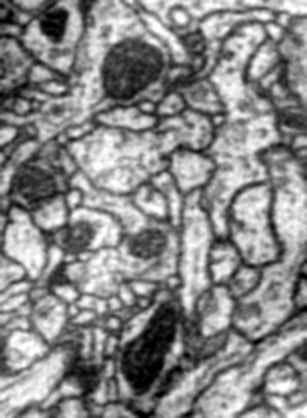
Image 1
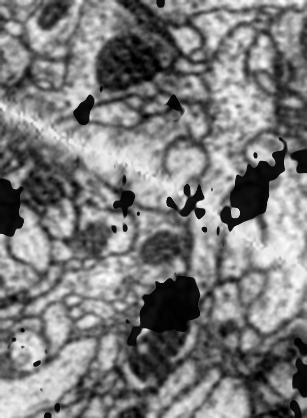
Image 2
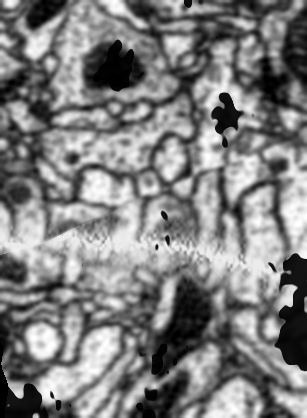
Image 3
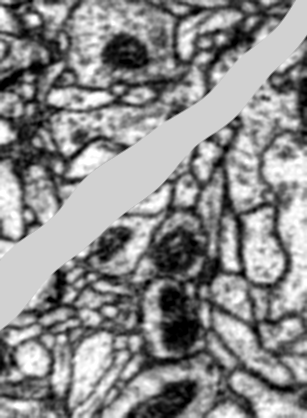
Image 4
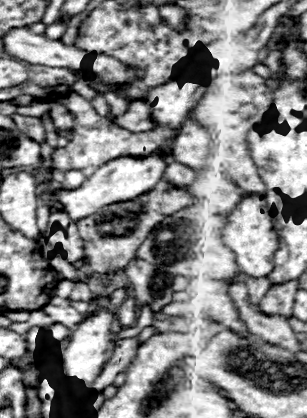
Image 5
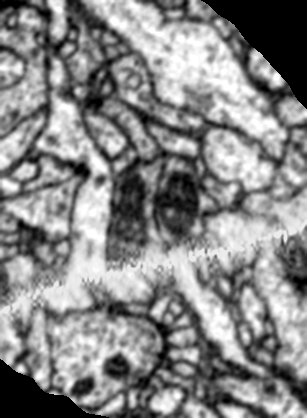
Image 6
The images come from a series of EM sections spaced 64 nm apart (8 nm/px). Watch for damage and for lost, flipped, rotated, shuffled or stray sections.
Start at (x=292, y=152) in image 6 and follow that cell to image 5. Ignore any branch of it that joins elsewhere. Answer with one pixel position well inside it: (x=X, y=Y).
(x=280, y=298)

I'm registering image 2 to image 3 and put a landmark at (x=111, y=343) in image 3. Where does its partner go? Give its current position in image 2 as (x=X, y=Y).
(x=94, y=350)

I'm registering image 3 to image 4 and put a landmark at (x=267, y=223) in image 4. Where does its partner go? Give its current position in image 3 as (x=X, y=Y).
(x=267, y=206)

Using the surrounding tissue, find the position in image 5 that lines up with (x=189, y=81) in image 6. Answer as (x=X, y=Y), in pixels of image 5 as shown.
(x=285, y=154)

